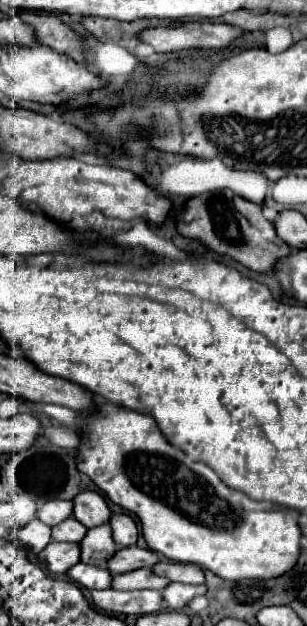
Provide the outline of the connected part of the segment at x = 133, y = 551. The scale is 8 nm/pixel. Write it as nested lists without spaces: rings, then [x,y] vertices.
[[[128,546],[128,548],[120,548],[110,560],[108,560],[108,570],[112,574],[126,574],[138,568],[152,568],[154,564],[160,562],[160,554],[152,552],[152,550],[144,550],[138,546]]]

